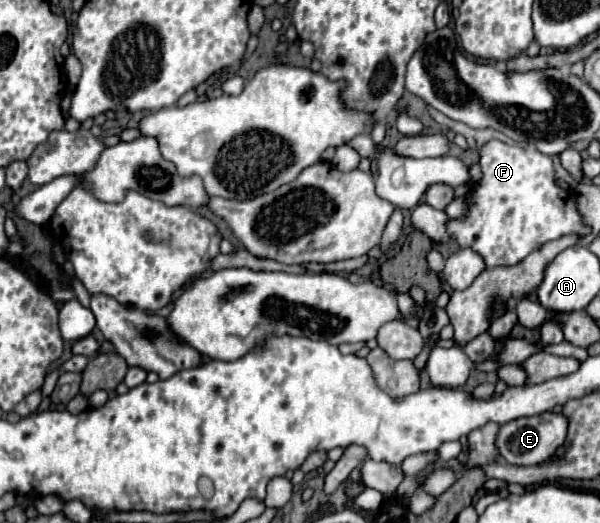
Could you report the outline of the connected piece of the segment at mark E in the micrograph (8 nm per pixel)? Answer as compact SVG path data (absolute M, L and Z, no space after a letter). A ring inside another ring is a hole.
M540 413L534 417L520 417L514 421L508 421L498 431L498 451L510 465L538 465L552 457L552 453L566 441L568 431L568 419L562 413Z

